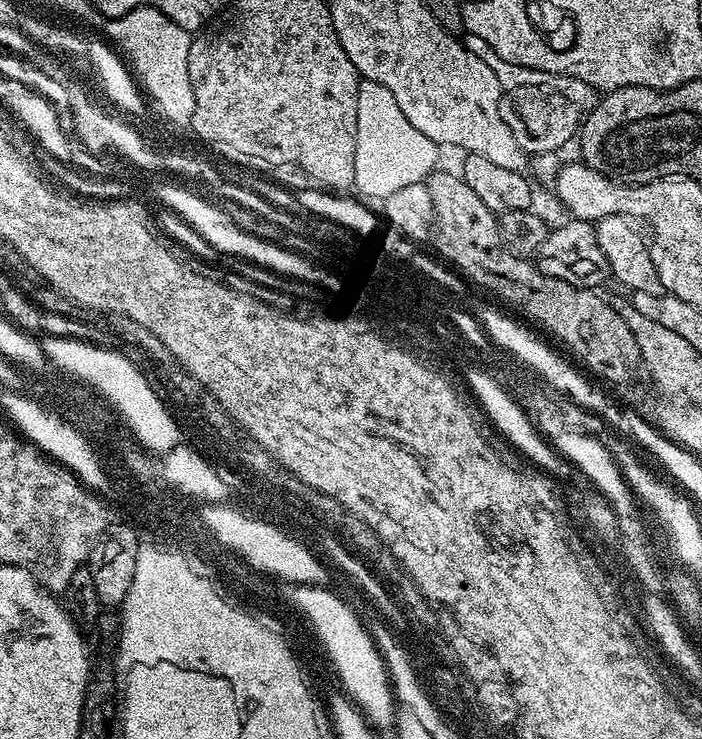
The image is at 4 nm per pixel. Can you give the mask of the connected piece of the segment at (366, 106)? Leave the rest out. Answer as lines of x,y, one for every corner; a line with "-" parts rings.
361,79
357,102
358,138
354,150
355,191
360,191
361,197
373,196
376,202
383,202
396,190
402,190
402,186
425,183
428,177
437,171
436,159
439,158
441,152
438,145
430,138
426,138
426,134
420,133
415,126
410,126
406,114
402,114
402,110
398,107
398,101
394,99
394,94
390,94
390,90
386,90
386,86
378,86
378,82

